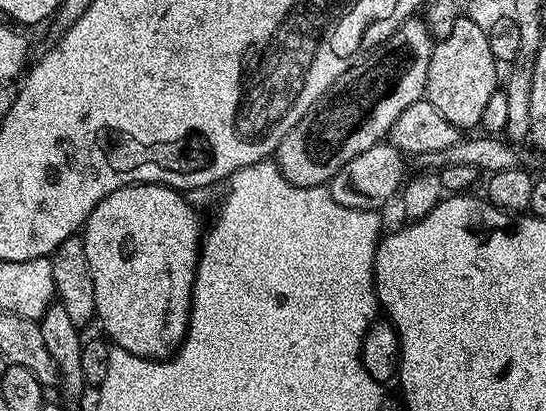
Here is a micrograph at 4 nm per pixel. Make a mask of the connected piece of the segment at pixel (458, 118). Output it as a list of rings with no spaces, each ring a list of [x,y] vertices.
[[[473,16],[463,17],[457,21],[455,28],[451,28],[451,36],[440,39],[434,45],[431,52],[431,64],[427,68],[425,98],[433,105],[435,112],[443,116],[443,120],[455,124],[462,132],[469,132],[472,126],[480,127],[483,111],[487,103],[491,101],[491,96],[499,88],[497,70],[499,70],[499,63],[495,60],[495,56],[491,56],[491,44],[486,27],[480,26]]]

